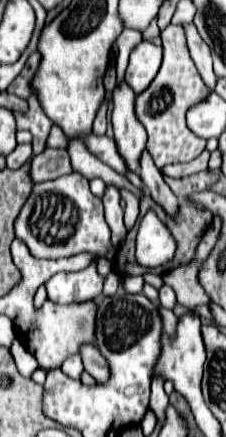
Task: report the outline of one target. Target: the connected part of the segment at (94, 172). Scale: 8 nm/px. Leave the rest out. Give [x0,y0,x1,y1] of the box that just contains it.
[67,140,141,194]

